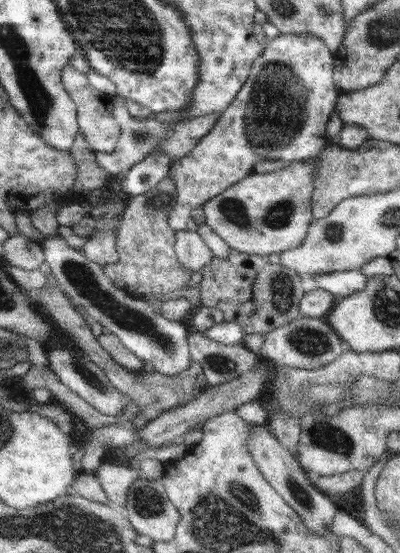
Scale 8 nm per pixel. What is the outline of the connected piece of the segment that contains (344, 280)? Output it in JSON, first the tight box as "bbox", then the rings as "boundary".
{"bbox":[311,270,367,298],"boundary":[[[349,270],[345,272],[327,272],[327,274],[315,274],[311,276],[318,288],[327,290],[337,298],[351,296],[355,292],[365,290],[367,277],[361,271]]]}

